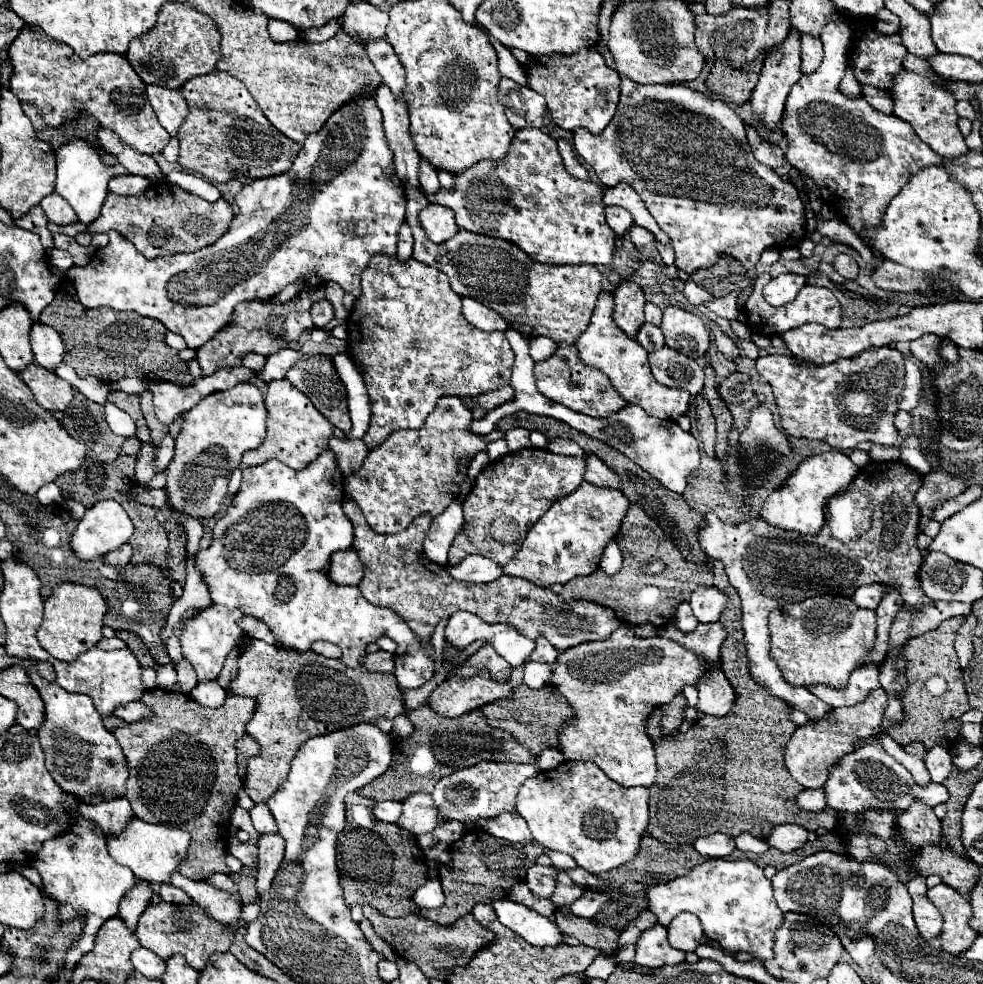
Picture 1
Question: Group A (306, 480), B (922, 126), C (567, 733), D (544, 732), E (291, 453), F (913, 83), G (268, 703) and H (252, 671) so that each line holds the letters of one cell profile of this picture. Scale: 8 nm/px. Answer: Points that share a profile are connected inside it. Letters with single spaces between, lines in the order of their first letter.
A
B F
C
D
E
G H

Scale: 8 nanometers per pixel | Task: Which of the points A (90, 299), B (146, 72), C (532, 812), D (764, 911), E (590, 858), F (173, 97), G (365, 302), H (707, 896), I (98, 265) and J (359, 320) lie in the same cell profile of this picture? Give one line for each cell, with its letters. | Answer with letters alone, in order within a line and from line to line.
A I
B
C E
D H
F
G J

